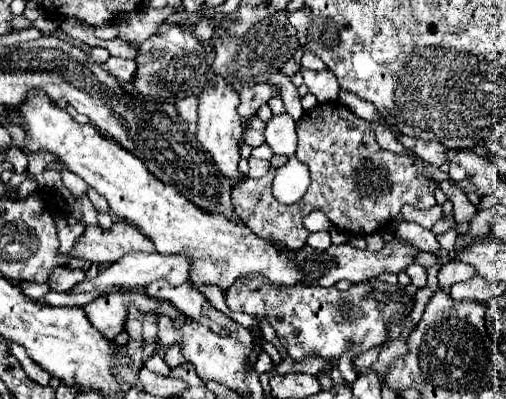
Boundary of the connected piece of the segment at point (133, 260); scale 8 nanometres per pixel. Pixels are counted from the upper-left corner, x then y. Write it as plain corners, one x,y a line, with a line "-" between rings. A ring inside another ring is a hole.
129,252
125,256
121,256
115,264
111,264
109,268
105,268
103,272
99,272
97,278
93,280
85,280
81,284
77,284
71,292
89,292
89,290
111,290
113,286
125,286
127,290
133,288
133,286
145,286
145,284
151,284
155,280
165,280
173,286
179,286
183,284
187,278
189,278
189,272
191,272
191,264
189,264
189,258
183,256
183,254
175,254
175,256
163,256
159,252
151,252
151,254
145,254
145,252

